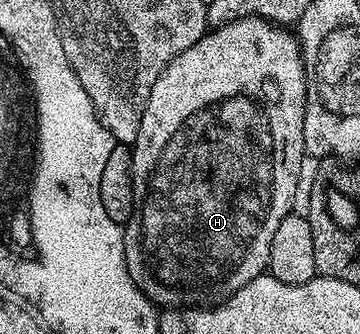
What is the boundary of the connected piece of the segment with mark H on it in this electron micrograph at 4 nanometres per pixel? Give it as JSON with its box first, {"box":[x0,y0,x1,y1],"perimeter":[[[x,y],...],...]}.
{"box":[123,16,307,309],"perimeter":[[[246,16],[234,20],[232,24],[212,27],[206,36],[189,46],[165,70],[161,78],[153,82],[145,114],[141,118],[141,130],[131,148],[131,181],[135,195],[135,210],[128,218],[123,234],[125,262],[133,282],[150,298],[152,304],[164,309],[184,306],[203,306],[208,302],[219,302],[232,296],[241,286],[253,282],[253,278],[268,271],[269,246],[281,218],[291,211],[293,194],[297,194],[297,174],[304,158],[303,123],[305,122],[305,102],[307,101],[307,75],[303,69],[303,56],[299,53],[299,38],[294,31],[276,26],[259,16]]]}

